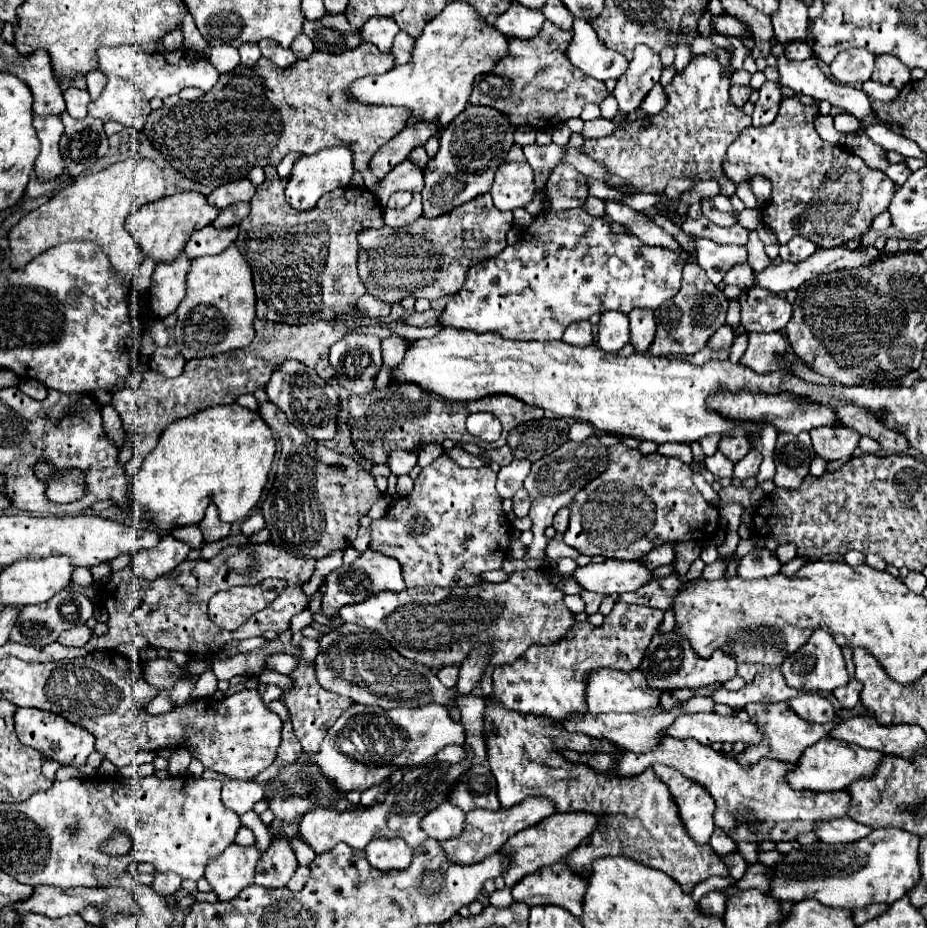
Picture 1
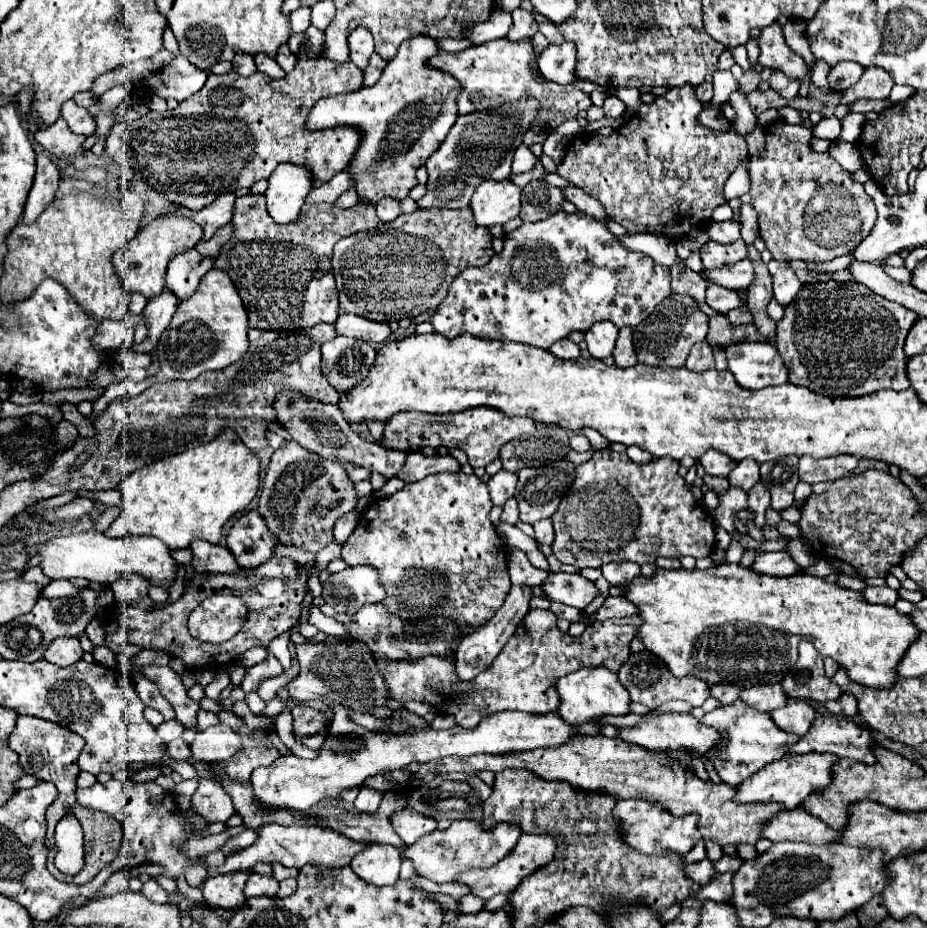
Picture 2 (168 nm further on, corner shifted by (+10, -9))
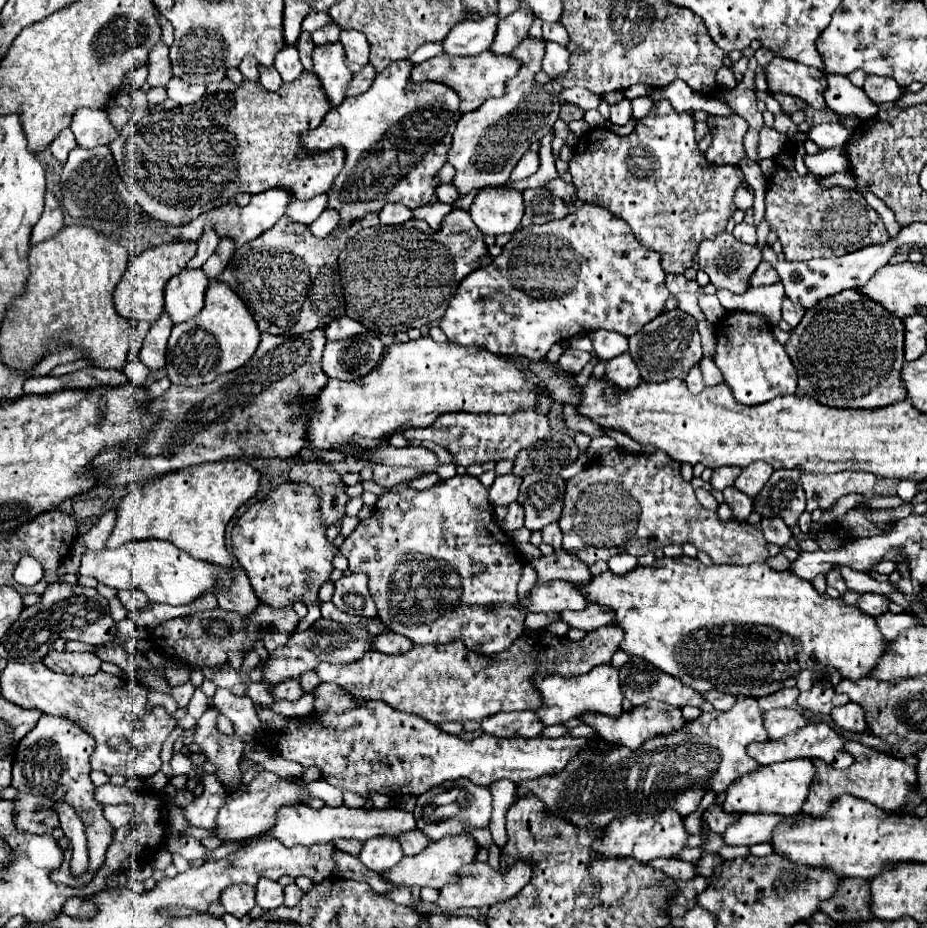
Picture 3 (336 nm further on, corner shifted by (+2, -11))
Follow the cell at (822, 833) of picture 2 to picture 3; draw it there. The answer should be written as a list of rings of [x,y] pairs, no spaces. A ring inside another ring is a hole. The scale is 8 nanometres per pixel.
[[[740,814],[740,818],[726,828],[722,834],[728,846],[752,846],[760,842],[768,842],[772,838],[772,830],[782,822],[782,816],[752,816]]]

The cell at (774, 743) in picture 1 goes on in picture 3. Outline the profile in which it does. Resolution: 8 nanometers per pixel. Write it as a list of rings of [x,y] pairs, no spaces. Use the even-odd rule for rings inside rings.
[[[738,698],[738,702],[728,712],[706,712],[696,720],[688,722],[682,732],[670,732],[670,736],[656,736],[654,740],[646,740],[642,748],[630,750],[624,746],[610,748],[610,752],[586,752],[586,756],[578,756],[578,760],[570,760],[570,764],[558,772],[558,776],[542,776],[542,780],[526,780],[526,784],[516,784],[518,796],[538,796],[544,802],[546,812],[568,820],[576,826],[586,826],[594,830],[604,830],[618,816],[628,816],[632,812],[660,812],[666,808],[674,808],[680,816],[688,816],[694,812],[704,798],[706,792],[722,794],[734,780],[742,774],[752,772],[758,764],[746,754],[746,746],[752,742],[766,742],[768,734],[762,726],[762,712],[754,698]]]

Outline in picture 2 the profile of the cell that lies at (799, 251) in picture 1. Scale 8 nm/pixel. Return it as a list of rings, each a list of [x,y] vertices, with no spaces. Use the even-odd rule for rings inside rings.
[[[770,260],[768,270],[770,270],[772,282],[774,282],[774,300],[778,300],[782,306],[786,306],[796,296],[802,282],[798,280],[798,276],[796,276],[794,268],[790,266],[790,262]]]

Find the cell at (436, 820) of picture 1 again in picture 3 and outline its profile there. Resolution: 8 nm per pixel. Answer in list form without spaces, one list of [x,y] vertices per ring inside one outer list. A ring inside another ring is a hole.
[[[296,804],[290,808],[282,808],[282,812],[278,812],[278,820],[274,824],[274,828],[270,828],[270,834],[280,840],[286,846],[310,846],[310,844],[322,844],[322,842],[330,842],[334,838],[354,838],[354,840],[368,840],[372,836],[400,836],[402,832],[414,830],[414,816],[406,810],[400,808],[386,808],[386,810],[364,810],[364,808],[330,808],[324,806],[320,810],[314,810],[306,804]]]

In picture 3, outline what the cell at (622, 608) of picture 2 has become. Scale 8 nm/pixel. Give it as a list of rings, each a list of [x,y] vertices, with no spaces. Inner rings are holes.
[[[588,604],[584,610],[566,610],[560,612],[560,620],[566,622],[570,628],[578,628],[584,632],[590,632],[600,626],[608,626],[614,620],[614,614],[610,608]]]

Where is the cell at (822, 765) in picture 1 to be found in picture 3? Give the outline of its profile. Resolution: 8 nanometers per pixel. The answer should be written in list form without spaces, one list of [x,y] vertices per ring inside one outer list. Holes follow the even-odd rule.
[[[790,760],[790,762],[760,766],[758,772],[748,772],[738,782],[730,784],[730,788],[726,790],[724,804],[722,804],[724,812],[792,816],[792,814],[800,812],[802,802],[806,800],[806,794],[810,790],[812,778],[814,778],[814,766],[810,760]]]

